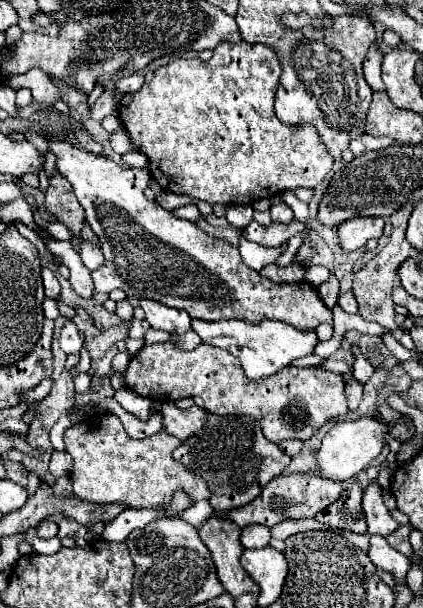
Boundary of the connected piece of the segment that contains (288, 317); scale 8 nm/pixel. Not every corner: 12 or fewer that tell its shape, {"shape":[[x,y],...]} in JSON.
{"shape":[[48,140],[118,288],[208,322],[332,324],[316,288],[146,200],[148,170]]}

